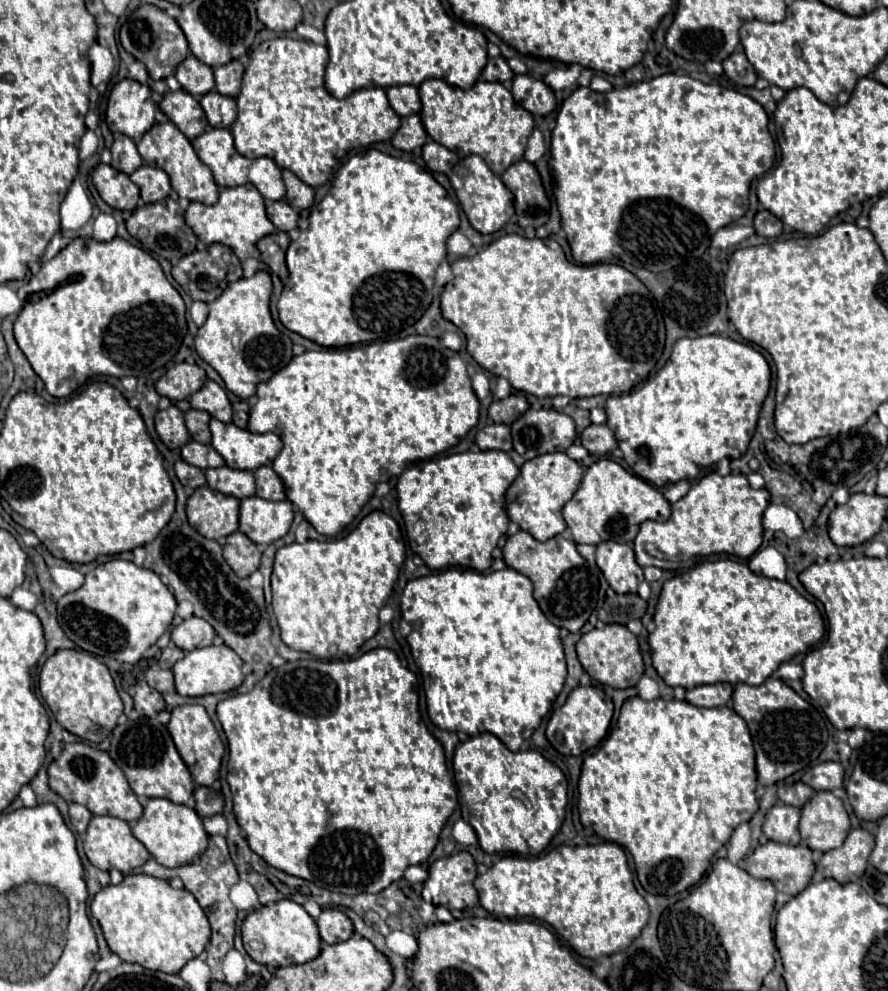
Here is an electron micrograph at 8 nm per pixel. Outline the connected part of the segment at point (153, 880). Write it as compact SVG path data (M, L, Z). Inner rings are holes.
M127 875L119 885L103 887L91 901L91 913L99 921L109 949L125 963L139 963L145 969L179 973L179 969L193 957L201 955L211 939L209 921L197 899L187 889L173 889L167 881L149 875Z

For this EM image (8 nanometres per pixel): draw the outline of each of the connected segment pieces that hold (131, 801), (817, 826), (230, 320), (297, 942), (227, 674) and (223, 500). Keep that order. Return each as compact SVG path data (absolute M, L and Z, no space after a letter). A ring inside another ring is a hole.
M83 741L67 743L59 759L55 759L49 765L47 775L49 775L51 791L61 795L67 803L85 805L93 815L111 815L127 823L133 823L143 815L143 807L137 795L131 791L123 771L115 765L109 753L95 749Z
M817 791L801 811L801 841L811 851L829 851L843 845L849 833L849 815L831 791Z
M257 271L249 279L231 283L219 299L209 303L209 317L195 335L197 355L209 363L223 379L225 387L241 397L255 395L255 387L267 381L273 373L291 361L291 339L281 335L269 311L271 277L267 271Z
M281 899L251 911L241 923L241 937L249 957L269 967L307 963L321 951L321 939L315 921L299 903L291 899Z
M211 645L203 649L193 649L185 653L185 657L173 665L175 689L179 695L189 695L189 697L201 697L209 693L227 693L237 689L243 683L241 667L243 667L241 657L227 645L219 645L219 647Z
M203 485L187 499L187 519L203 537L221 541L239 527L239 499Z

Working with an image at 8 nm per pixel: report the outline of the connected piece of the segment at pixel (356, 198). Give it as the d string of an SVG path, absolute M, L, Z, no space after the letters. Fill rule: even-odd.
M377 149L351 157L337 171L333 187L323 201L311 207L309 227L287 249L289 283L277 303L281 323L321 347L393 339L403 329L415 325L429 307L433 275L447 255L445 241L457 227L457 205L431 173L417 163L385 155Z

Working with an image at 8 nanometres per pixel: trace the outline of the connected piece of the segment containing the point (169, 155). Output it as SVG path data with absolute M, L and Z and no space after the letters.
M157 123L153 125L145 135L143 139L137 143L137 149L139 149L139 155L143 157L143 161L151 167L159 167L163 169L169 179L171 179L171 189L179 195L179 197L185 197L189 201L199 201L199 203L205 203L205 205L213 205L219 197L219 187L215 185L215 179L213 179L213 173L211 169L199 161L199 157L195 155L189 139L173 125L173 123Z

